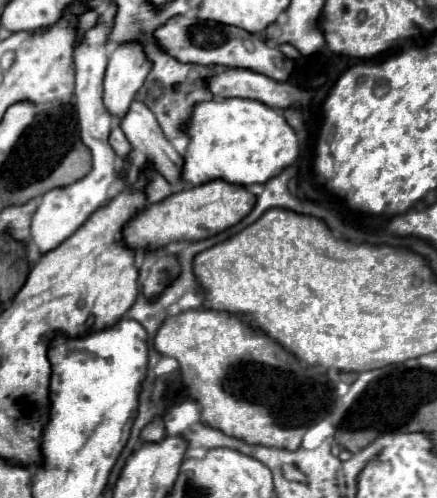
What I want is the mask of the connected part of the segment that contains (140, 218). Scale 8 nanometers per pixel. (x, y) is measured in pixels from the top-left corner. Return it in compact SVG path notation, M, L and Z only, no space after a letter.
M210 181L192 189L182 189L168 199L148 205L124 229L124 243L130 249L158 249L174 241L198 241L214 237L228 227L240 223L254 207L256 195L252 195L242 185L232 185L226 181Z

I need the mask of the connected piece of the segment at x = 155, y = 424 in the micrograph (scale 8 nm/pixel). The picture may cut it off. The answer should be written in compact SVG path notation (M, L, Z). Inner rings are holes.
M156 417L156 419L152 419L152 421L144 427L144 431L142 431L142 441L162 441L164 435L166 435L164 423L162 423L160 417Z

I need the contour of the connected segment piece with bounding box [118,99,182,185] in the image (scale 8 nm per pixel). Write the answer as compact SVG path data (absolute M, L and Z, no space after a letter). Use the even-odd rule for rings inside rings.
M136 99L118 125L122 127L130 145L142 151L146 159L154 163L156 171L162 171L162 177L170 185L182 183L182 157L164 137L154 113L142 101Z

